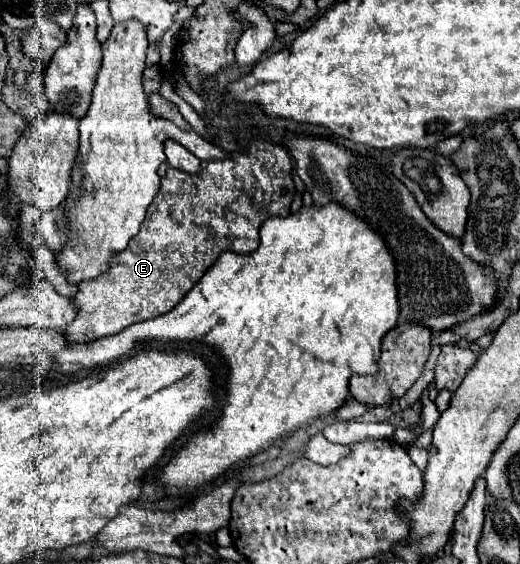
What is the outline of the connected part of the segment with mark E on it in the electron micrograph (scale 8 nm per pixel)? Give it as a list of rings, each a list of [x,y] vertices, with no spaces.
[[[242,112],[236,130],[238,130],[238,142],[244,150],[236,150],[228,154],[228,158],[224,160],[202,162],[202,168],[196,174],[168,168],[160,192],[156,194],[154,202],[148,206],[140,232],[136,234],[136,238],[132,238],[128,250],[114,254],[110,260],[110,268],[104,274],[76,284],[78,292],[70,298],[76,308],[76,318],[62,332],[68,344],[92,342],[100,336],[116,334],[134,322],[170,312],[188,294],[188,290],[202,278],[202,274],[218,260],[216,258],[218,254],[228,250],[236,254],[252,254],[260,246],[258,228],[262,226],[262,222],[266,222],[272,216],[284,218],[290,214],[290,204],[296,194],[292,180],[292,170],[294,170],[292,156],[288,154],[286,148],[278,144],[272,144],[258,136],[248,138],[246,134],[250,132],[250,128],[254,126],[248,114]]]

